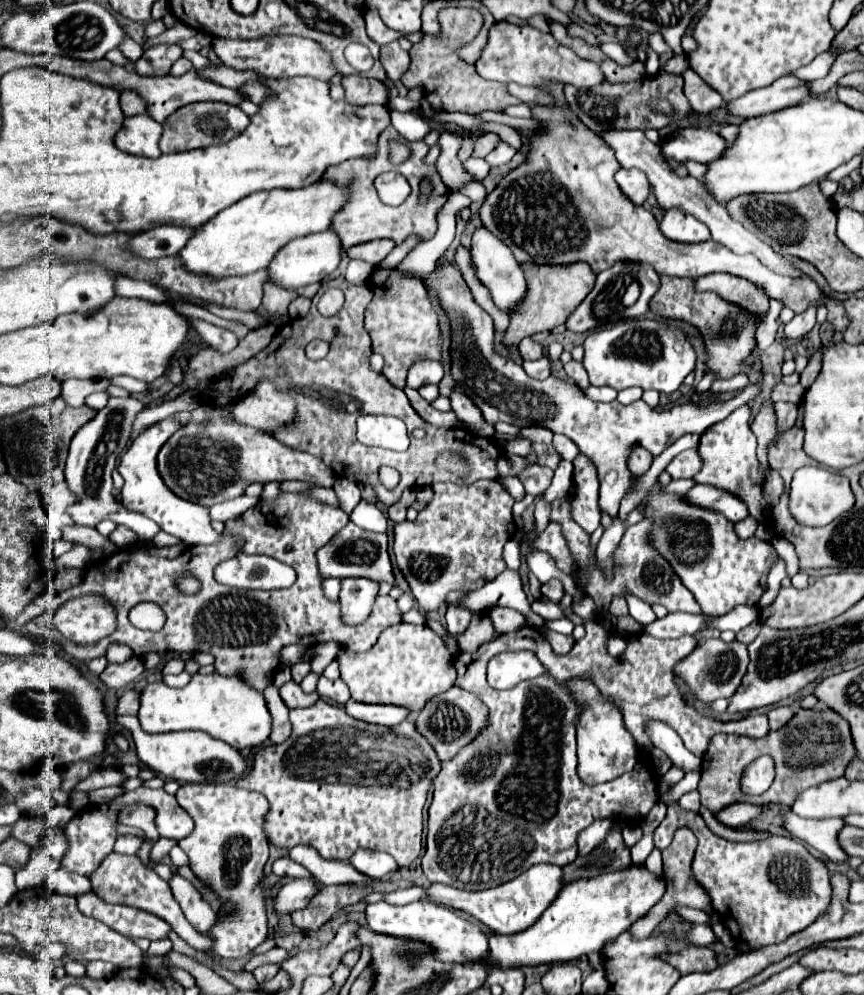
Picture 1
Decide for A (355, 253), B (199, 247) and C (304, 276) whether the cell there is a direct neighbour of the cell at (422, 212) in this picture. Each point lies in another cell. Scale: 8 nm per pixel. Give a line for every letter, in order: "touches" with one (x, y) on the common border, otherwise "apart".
A: touches (373, 239)
B: touches (338, 210)
C: touches (338, 238)

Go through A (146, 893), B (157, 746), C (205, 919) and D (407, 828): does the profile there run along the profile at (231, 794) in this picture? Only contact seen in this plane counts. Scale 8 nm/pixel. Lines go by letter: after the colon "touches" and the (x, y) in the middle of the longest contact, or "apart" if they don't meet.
A: touches (213, 941)
B: touches (208, 783)
C: touches (213, 925)
D: touches (267, 809)

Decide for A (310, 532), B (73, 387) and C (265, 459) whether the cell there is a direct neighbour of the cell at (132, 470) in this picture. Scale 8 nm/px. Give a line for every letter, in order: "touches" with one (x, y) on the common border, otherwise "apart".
A: touches (206, 544)
B: apart
C: touches (166, 484)

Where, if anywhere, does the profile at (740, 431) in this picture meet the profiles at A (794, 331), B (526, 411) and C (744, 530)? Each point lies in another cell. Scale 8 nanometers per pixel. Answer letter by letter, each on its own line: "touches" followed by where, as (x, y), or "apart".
A: apart
B: touches (723, 419)
C: touches (756, 518)

